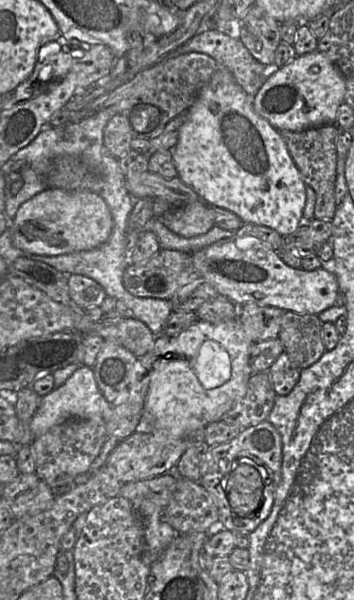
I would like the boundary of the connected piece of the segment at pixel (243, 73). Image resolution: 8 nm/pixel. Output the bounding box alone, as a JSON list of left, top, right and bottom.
[181,28,279,98]

